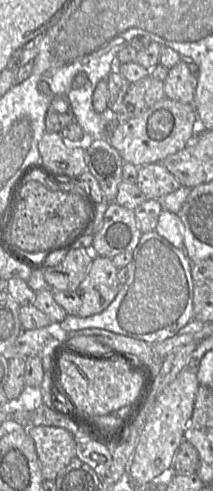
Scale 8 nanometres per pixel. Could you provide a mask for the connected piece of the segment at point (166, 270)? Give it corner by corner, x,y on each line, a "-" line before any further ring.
153,230
142,234
126,267
129,278
104,311
88,317
68,314
59,323
60,328
66,332
101,328
146,342
160,342
174,336
194,319
196,285
191,275
191,261
184,250
176,248

